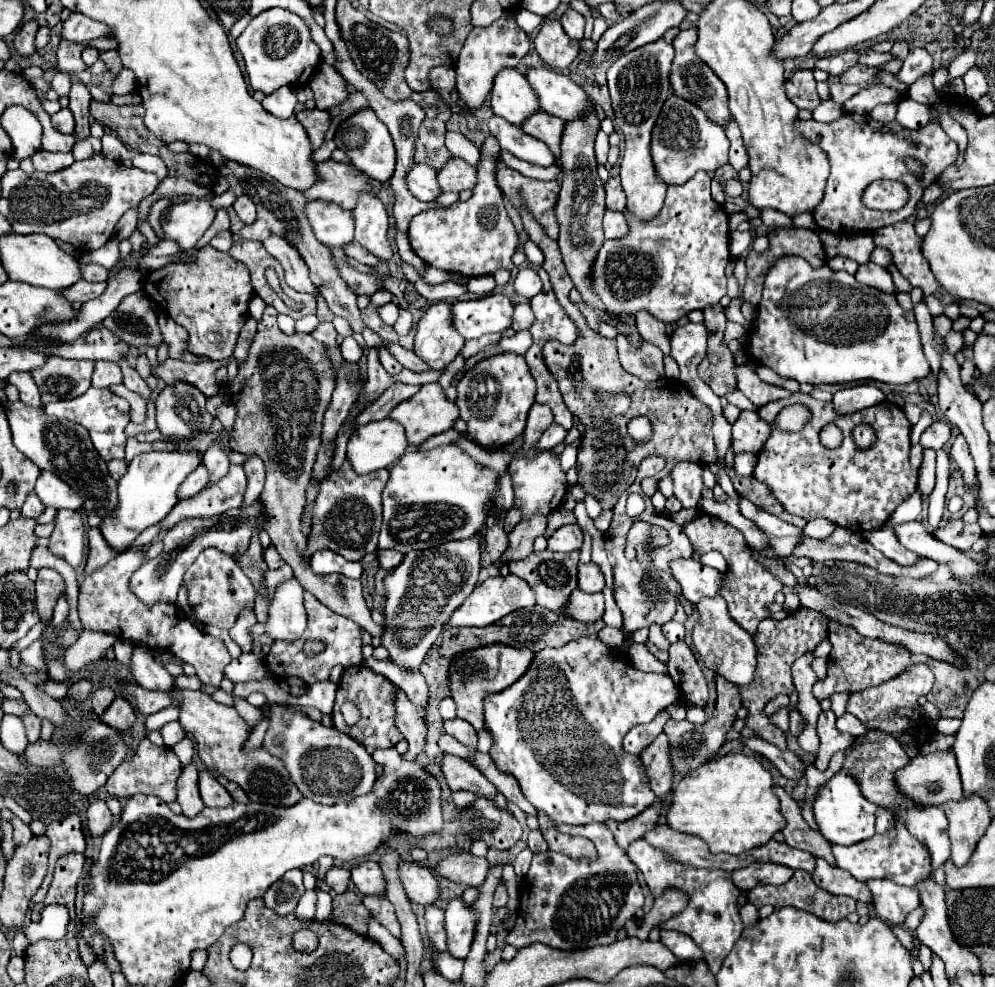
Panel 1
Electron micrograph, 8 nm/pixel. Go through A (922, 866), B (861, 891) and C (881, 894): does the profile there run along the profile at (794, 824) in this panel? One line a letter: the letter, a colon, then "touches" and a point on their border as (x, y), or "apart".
A: touches (832, 855)
B: touches (825, 860)
C: apart

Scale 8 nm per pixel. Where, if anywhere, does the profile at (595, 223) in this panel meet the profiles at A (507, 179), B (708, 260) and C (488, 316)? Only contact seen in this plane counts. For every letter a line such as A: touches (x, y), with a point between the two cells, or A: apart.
A: touches (554, 212)
B: touches (590, 280)
C: apart

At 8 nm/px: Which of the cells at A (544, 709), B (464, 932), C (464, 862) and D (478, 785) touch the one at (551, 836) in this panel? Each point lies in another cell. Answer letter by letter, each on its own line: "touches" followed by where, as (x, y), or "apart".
A: touches (547, 816)
B: apart
C: apart
D: apart

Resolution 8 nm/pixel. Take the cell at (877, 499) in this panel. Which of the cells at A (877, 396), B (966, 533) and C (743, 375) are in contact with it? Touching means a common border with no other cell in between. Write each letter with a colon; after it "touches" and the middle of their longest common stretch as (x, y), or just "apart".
A: touches (857, 411)
B: apart
C: touches (773, 400)

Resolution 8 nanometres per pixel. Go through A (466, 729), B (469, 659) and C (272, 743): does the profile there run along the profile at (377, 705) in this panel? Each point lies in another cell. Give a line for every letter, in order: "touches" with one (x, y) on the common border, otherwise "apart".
A: apart
B: apart
C: touches (353, 738)

